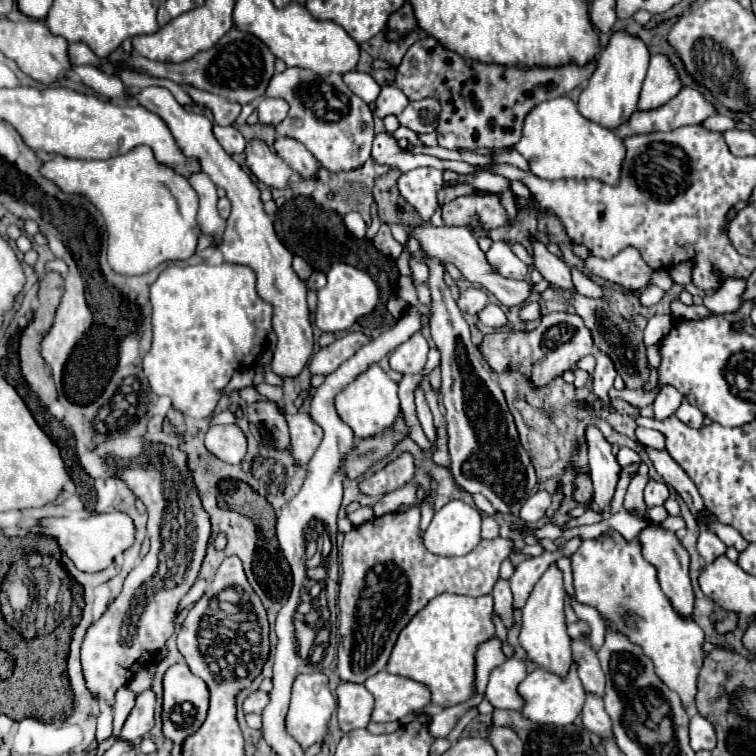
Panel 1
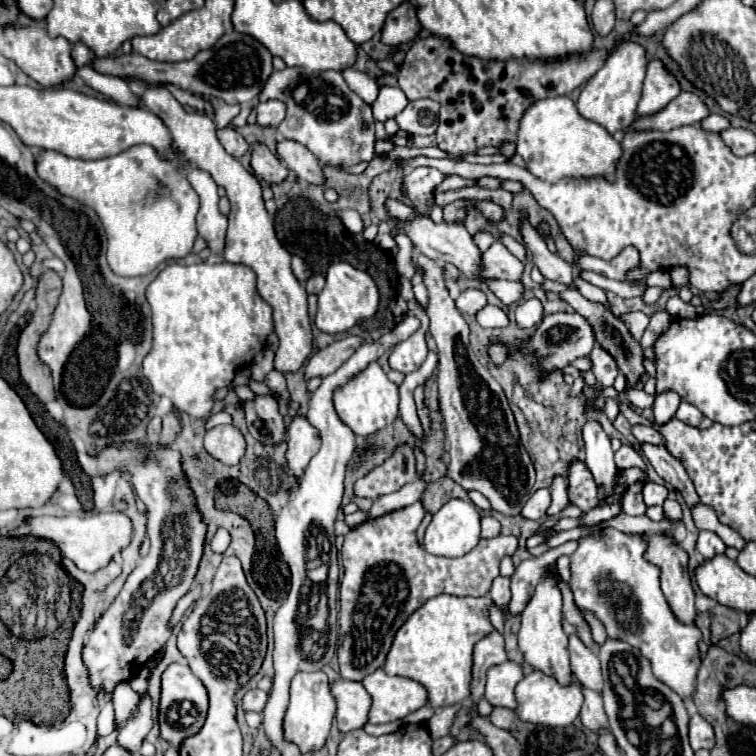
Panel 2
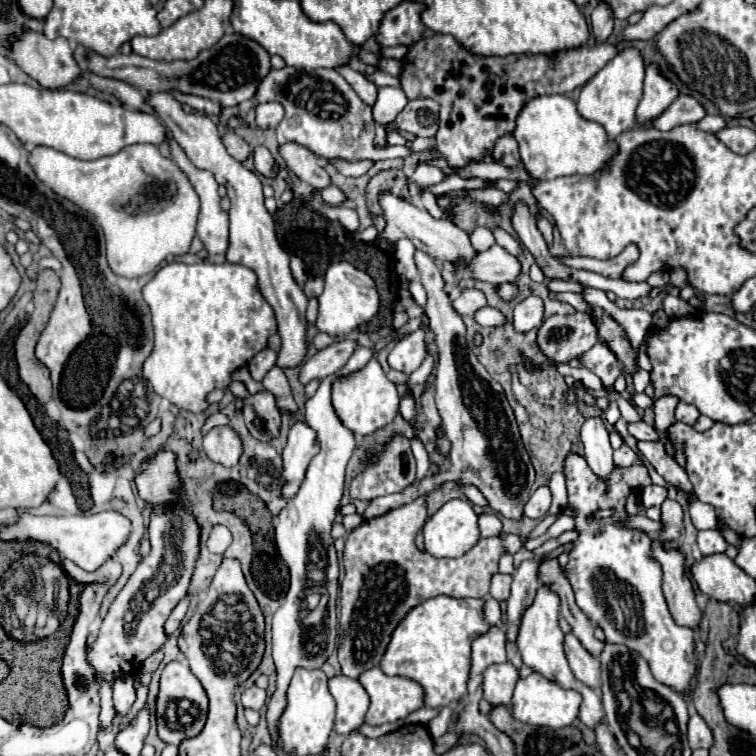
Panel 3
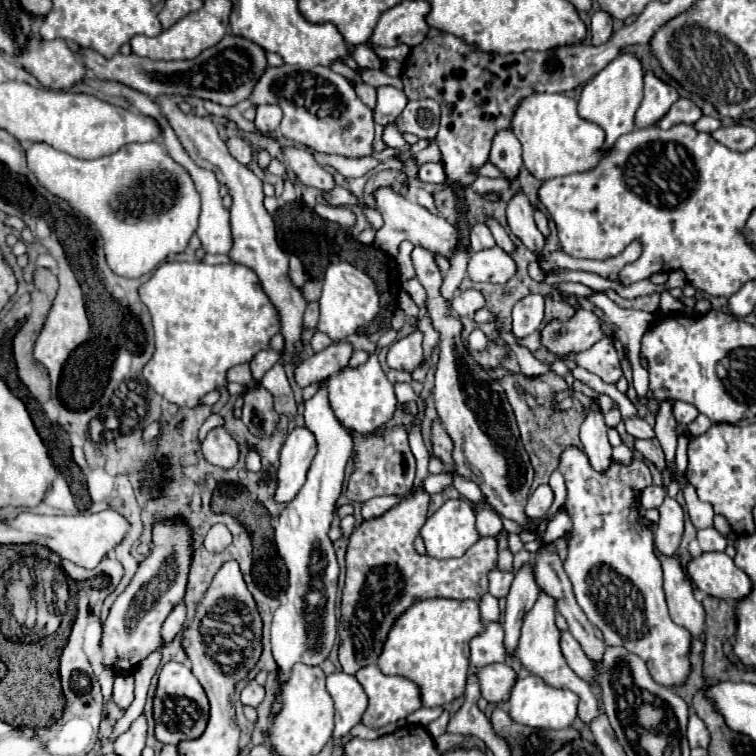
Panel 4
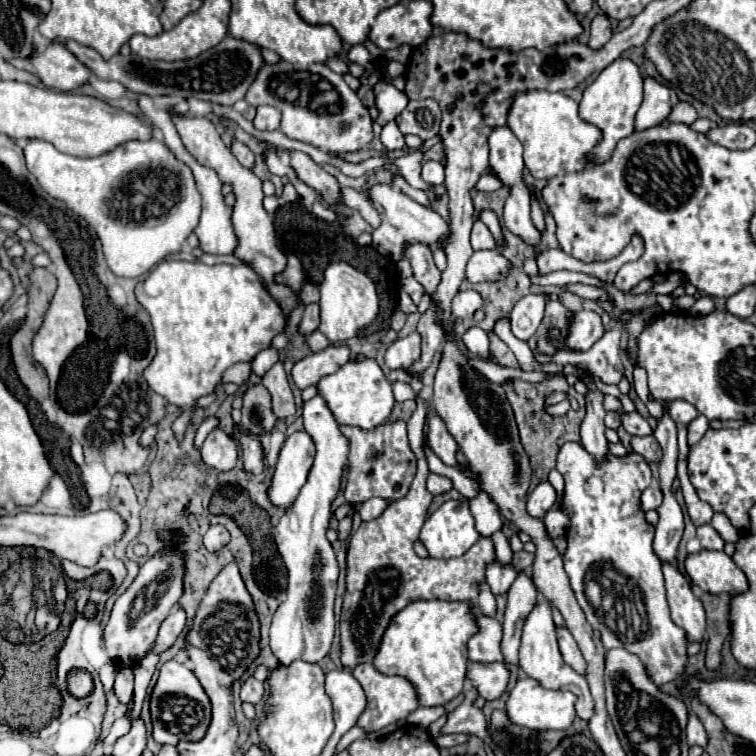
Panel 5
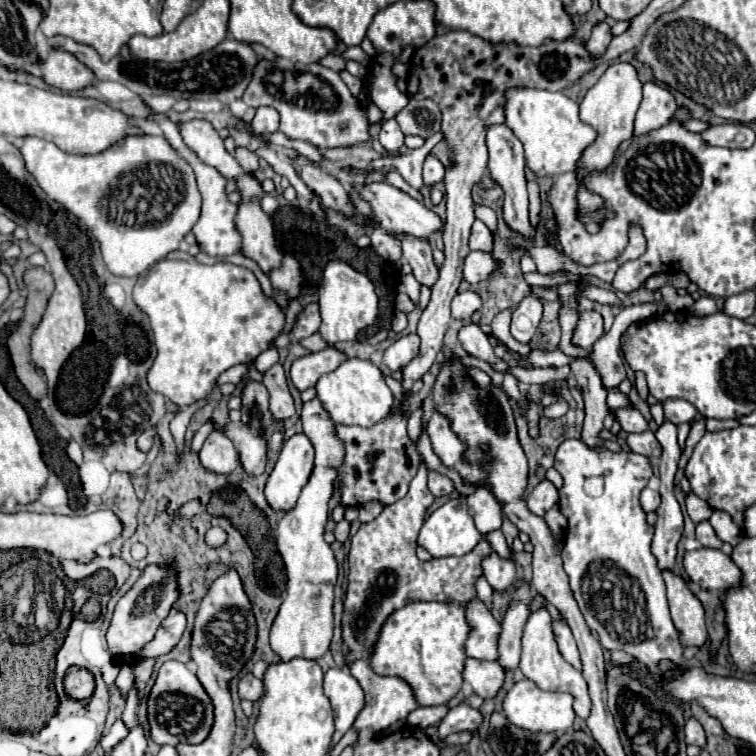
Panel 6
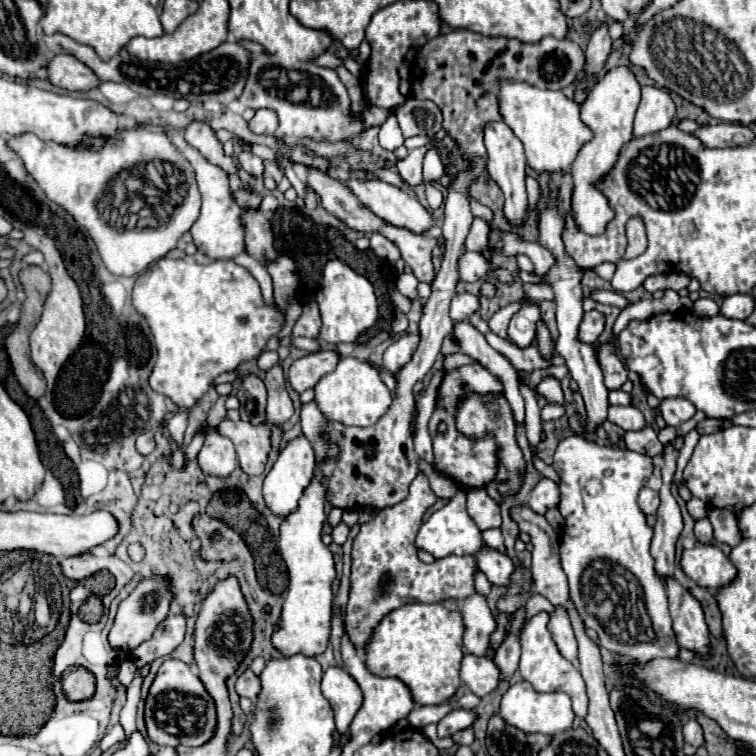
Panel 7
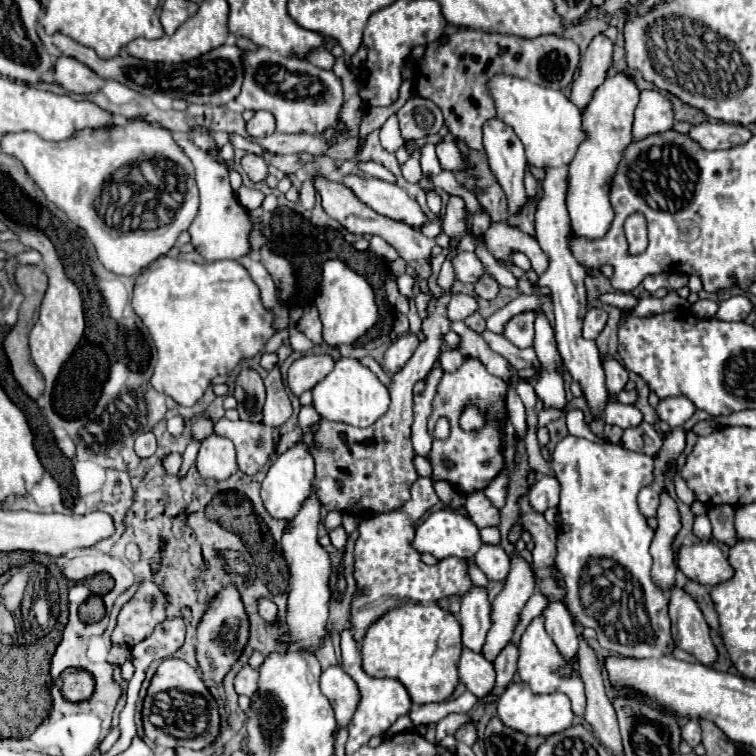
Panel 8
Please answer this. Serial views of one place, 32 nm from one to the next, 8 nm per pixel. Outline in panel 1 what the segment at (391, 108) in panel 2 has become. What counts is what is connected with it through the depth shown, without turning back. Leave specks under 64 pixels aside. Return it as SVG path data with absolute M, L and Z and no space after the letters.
M384 86L378 100L376 100L376 116L384 118L386 114L394 114L398 116L406 106L408 106L408 98L404 96L404 92L396 86Z

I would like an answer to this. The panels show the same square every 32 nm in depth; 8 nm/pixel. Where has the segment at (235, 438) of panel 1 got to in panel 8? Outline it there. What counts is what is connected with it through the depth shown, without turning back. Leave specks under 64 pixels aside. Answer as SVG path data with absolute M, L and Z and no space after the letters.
M210 434L200 446L196 466L204 478L226 480L238 470L234 444L228 438Z

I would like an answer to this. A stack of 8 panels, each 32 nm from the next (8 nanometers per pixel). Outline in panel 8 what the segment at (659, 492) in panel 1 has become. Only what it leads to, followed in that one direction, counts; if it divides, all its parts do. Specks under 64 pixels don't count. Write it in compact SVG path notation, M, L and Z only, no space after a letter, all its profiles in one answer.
M648 486L642 488L640 494L638 494L638 504L640 504L640 512L644 516L656 516L656 510L658 510L658 504L660 504L658 492L648 488Z

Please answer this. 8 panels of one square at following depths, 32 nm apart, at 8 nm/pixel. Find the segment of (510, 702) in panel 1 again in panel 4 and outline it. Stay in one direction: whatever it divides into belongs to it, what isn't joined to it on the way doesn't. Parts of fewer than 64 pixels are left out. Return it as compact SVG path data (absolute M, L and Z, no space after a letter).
M490 664L478 670L478 680L482 698L488 702L506 702L512 692L512 684L516 682L516 672L508 664Z

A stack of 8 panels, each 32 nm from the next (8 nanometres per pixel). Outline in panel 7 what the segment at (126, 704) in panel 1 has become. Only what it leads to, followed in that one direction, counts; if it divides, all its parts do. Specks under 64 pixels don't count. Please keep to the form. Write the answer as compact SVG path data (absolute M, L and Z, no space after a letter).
M124 660L124 662L120 664L118 684L120 684L120 686L124 686L124 688L128 688L128 686L130 686L130 682L134 680L134 676L136 676L136 666L134 666L130 660Z

